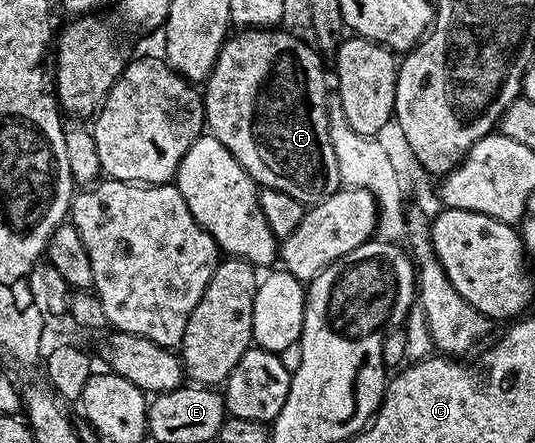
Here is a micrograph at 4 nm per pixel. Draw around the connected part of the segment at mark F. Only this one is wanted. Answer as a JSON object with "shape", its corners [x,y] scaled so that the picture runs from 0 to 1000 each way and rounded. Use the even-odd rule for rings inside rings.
{"shape":[[[464,63],[426,79],[417,102],[409,108],[406,140],[398,149],[393,172],[383,183],[383,196],[387,201],[381,196],[376,208],[379,257],[393,305],[404,307],[413,321],[413,330],[421,330],[421,339],[428,339],[428,348],[436,348],[436,357],[443,357],[443,366],[477,404],[479,415],[492,424],[525,429],[533,438],[540,438],[540,447],[555,447],[566,463],[579,465],[596,458],[596,454],[607,447],[615,447],[622,436],[632,433],[637,422],[634,395],[630,393],[630,357],[622,348],[622,321],[615,312],[615,275],[611,273],[611,219],[615,214],[615,201],[611,201],[611,181],[604,174],[607,144],[579,97],[574,97],[576,102],[564,99],[555,84],[542,81],[536,72],[514,70],[521,68],[508,68],[507,63]]]}

